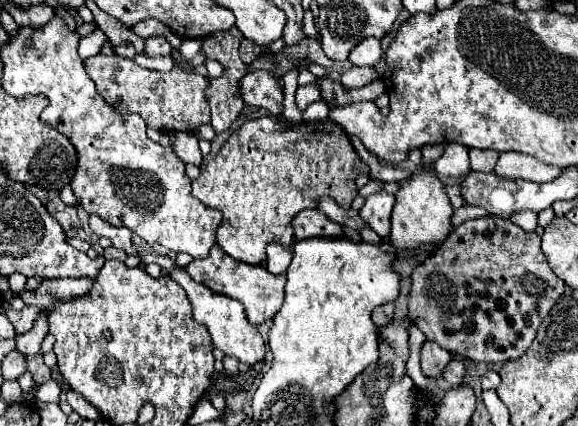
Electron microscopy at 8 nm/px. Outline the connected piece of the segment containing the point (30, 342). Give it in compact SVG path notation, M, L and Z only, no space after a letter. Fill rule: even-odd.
M42 313L34 321L34 327L28 333L16 335L16 351L22 353L24 357L38 355L40 353L40 345L42 345L46 335L48 335L48 317L46 317L46 313Z

